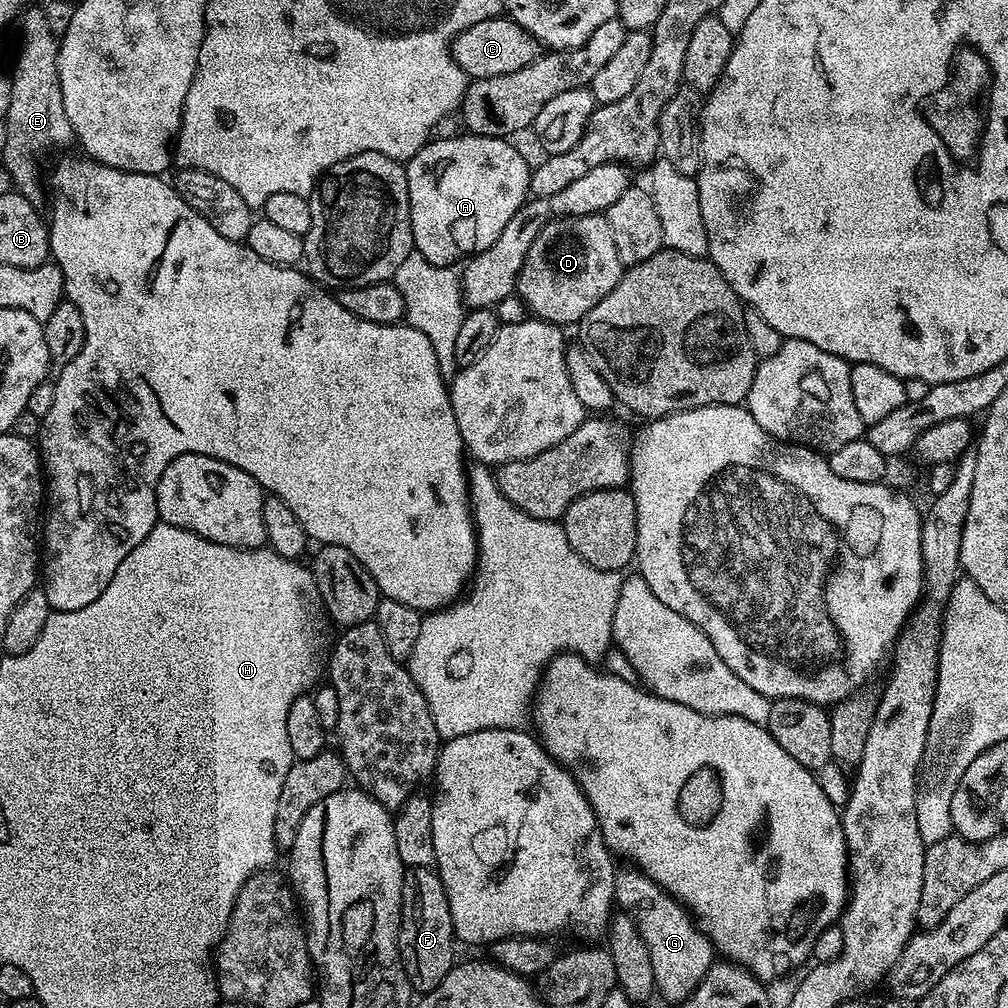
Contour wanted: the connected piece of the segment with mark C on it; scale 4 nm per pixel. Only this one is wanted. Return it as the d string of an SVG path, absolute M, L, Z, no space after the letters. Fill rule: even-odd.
M507 15L492 16L489 20L474 22L466 30L456 35L452 42L452 57L458 62L465 77L472 80L494 78L498 74L510 74L514 70L522 70L536 57L541 55L542 45L534 39L522 26L518 26Z

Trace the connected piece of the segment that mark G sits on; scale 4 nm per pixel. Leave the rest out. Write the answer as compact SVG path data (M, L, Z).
M635 866L621 867L614 878L616 904L627 910L638 926L650 950L650 962L654 966L654 982L659 995L664 995L672 1003L679 1005L703 982L714 963L712 940L694 919L691 912L675 900L665 888L658 886L645 872Z

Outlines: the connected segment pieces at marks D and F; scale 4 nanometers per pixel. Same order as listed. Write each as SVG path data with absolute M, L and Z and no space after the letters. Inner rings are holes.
M607 215L562 216L544 224L538 238L530 242L526 262L522 262L522 270L516 279L515 295L523 300L535 319L557 326L576 326L590 310L594 310L594 306L598 306L598 302L602 302L602 298L606 298L606 294L610 294L610 290L614 290L614 286L618 286L624 270L625 265L620 263L618 250L614 247L614 234L610 234Z
M409 867L404 873L402 906L400 907L400 960L413 989L423 994L434 990L453 968L452 915L440 873L427 868Z

